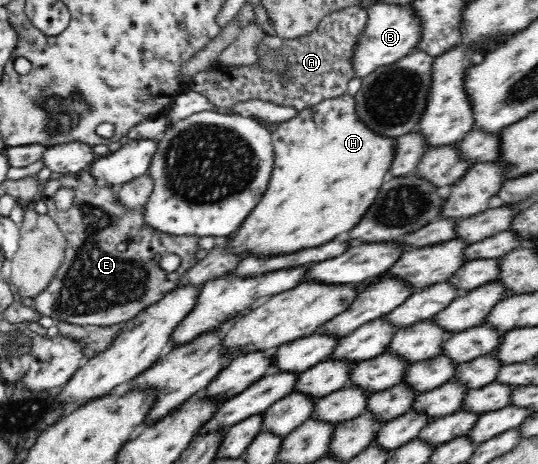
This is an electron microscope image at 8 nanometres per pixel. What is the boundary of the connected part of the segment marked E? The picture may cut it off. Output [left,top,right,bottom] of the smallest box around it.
[33,168,200,328]

